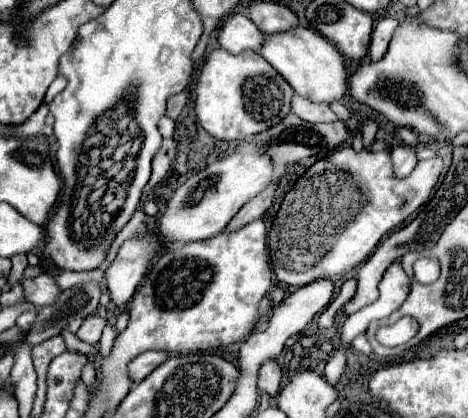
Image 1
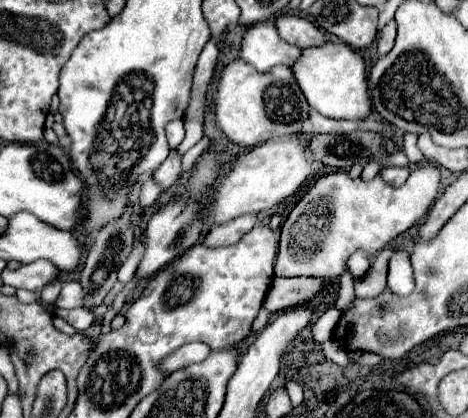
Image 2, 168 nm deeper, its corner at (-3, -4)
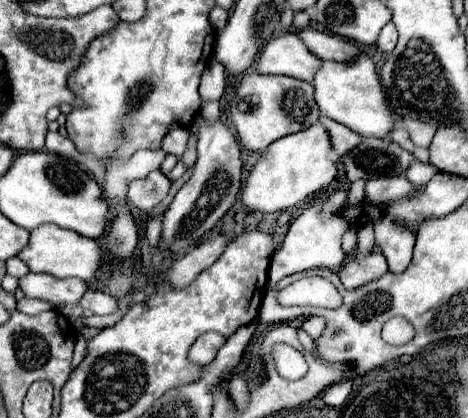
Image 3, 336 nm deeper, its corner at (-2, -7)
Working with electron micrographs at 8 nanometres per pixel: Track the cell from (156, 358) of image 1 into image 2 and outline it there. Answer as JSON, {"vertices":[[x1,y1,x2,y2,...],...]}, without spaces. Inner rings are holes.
{"vertices":[[188,343,188,345,176,349,174,353,170,353,168,357,164,357,160,361,160,369,168,375,168,373,174,373,174,371,178,371,182,367,188,367,190,363,200,363,208,355,210,355,208,345,204,345,204,343]]}

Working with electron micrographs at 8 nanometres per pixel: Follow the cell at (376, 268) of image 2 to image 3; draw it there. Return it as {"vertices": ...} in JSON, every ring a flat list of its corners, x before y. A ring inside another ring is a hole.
{"vertices":[[369,252,369,254,357,254,351,260,347,260,341,270,339,278,345,288,357,288,371,280,377,280,387,272,387,260,381,252]]}

